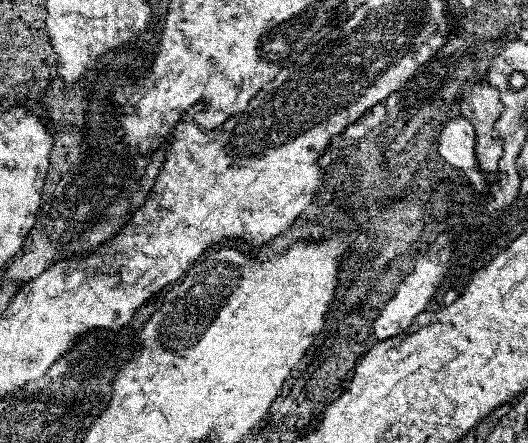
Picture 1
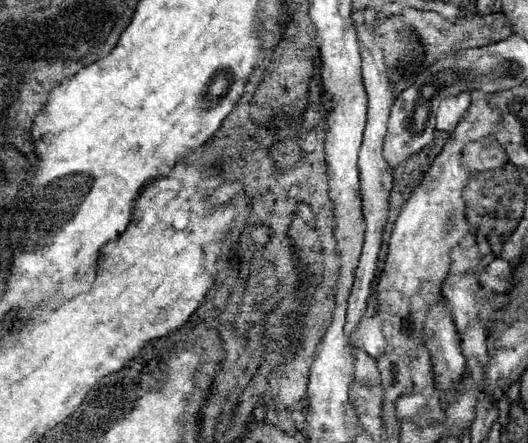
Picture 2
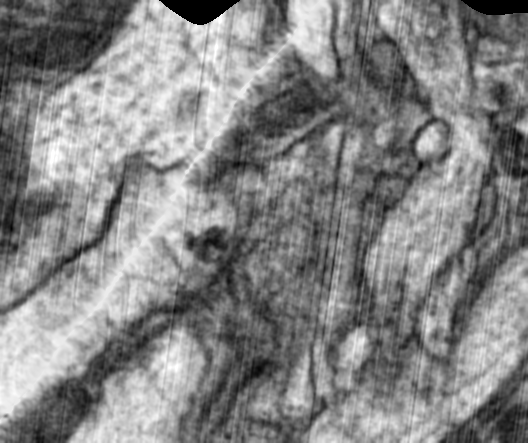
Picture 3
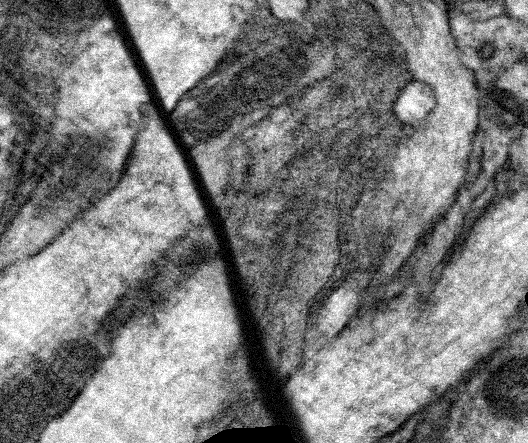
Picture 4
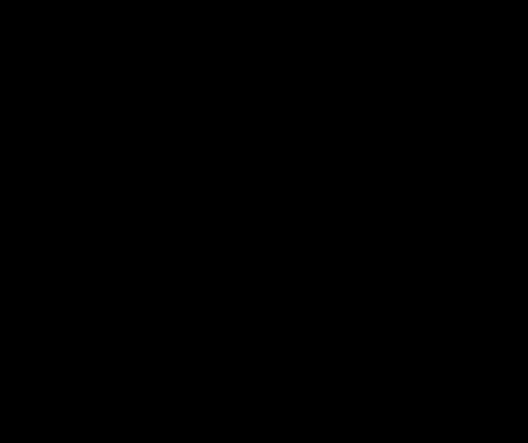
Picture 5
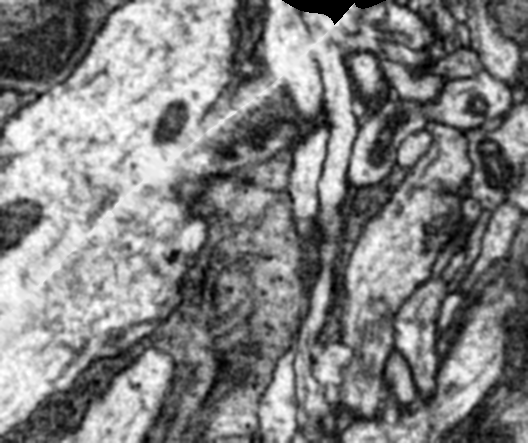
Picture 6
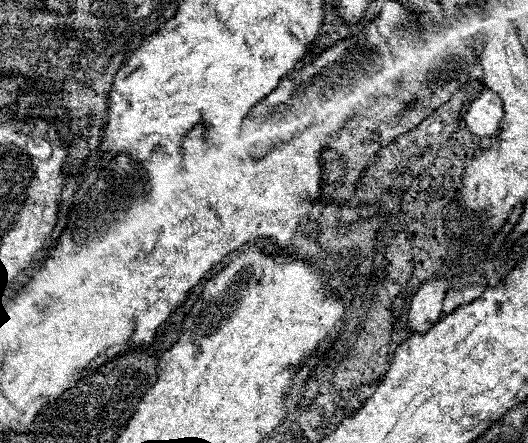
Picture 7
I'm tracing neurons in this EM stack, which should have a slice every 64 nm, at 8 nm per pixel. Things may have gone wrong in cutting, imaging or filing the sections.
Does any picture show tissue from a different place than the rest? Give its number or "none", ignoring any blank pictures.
none

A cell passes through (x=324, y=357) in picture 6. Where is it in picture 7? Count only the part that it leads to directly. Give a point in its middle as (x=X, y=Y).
(x=425, y=310)

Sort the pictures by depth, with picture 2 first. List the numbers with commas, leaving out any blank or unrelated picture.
2, 6, 3, 4, 7, 1

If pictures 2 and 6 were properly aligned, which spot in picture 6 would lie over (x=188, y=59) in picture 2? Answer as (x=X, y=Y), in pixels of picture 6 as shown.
(x=142, y=92)

